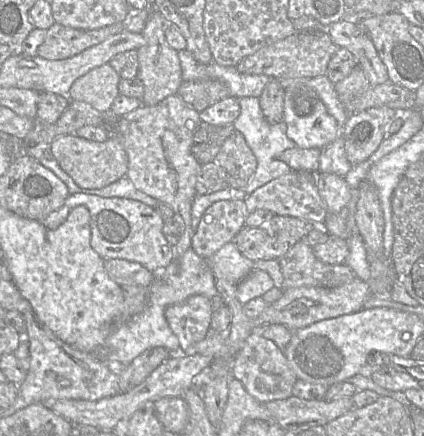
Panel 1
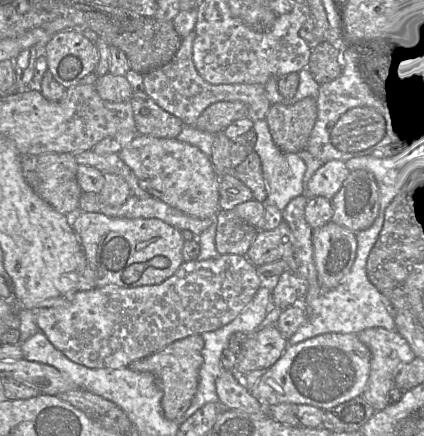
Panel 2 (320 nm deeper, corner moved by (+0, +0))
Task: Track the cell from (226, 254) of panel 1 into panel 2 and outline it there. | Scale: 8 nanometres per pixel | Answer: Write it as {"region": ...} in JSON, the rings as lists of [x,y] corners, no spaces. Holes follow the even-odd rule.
{"region":[[[219,255],[209,260],[184,261],[178,271],[159,285],[124,288],[107,285],[77,291],[70,303],[32,309],[39,330],[71,361],[88,368],[126,368],[167,345],[192,335],[218,330],[233,321],[253,298],[262,279],[246,256]]]}

